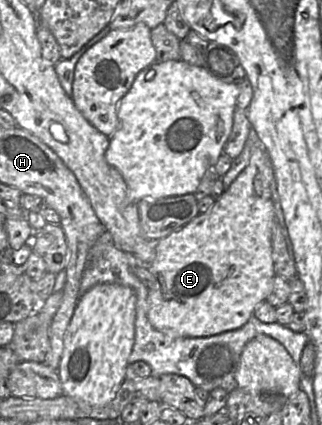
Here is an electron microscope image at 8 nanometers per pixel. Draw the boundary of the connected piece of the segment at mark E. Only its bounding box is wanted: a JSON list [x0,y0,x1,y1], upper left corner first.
[147,149,276,337]

